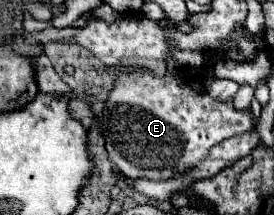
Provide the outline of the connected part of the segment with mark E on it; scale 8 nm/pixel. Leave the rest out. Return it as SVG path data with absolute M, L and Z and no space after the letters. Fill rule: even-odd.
M126 66L118 72L100 126L110 160L130 180L170 180L198 166L214 144L254 128L250 110L238 112L232 102L212 100L200 78L186 78L182 86L178 76L160 78L142 66Z

